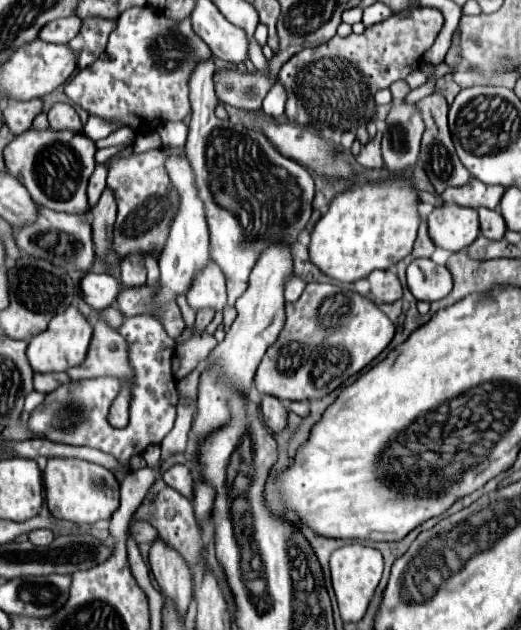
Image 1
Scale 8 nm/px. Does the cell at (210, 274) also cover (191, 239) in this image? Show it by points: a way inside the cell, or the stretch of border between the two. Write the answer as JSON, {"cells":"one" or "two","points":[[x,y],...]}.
{"cells":"two","points":[[186,294],[189,291],[189,287],[191,287],[195,275],[201,271],[210,258]]}

